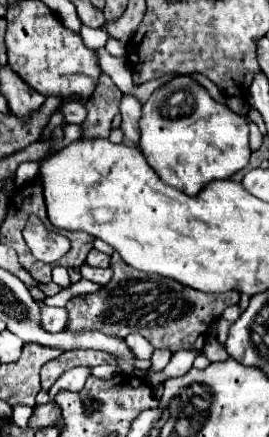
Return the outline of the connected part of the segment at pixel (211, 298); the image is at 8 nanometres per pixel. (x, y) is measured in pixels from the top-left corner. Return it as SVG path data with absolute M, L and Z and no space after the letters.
M112 253L110 265L114 275L106 287L96 293L76 295L66 303L70 331L92 329L120 339L130 333L140 333L156 349L166 347L172 353L180 349L202 349L210 323L218 319L226 307L238 305L240 301L240 293L234 291L228 295L208 295L162 275L140 273L128 267L118 253Z

